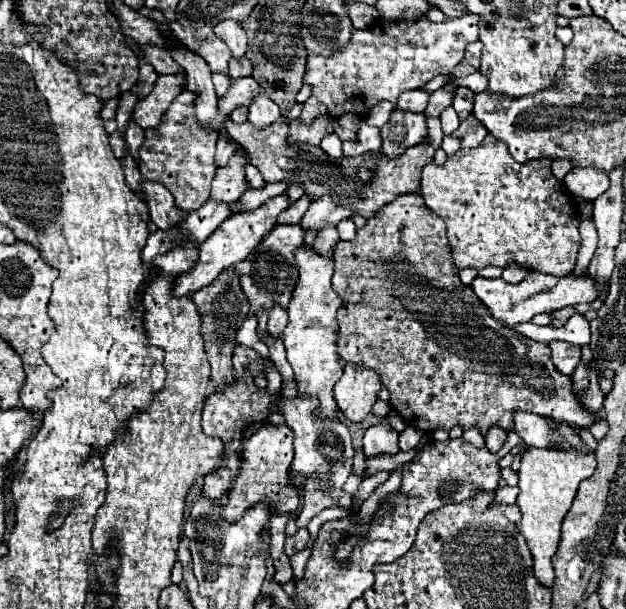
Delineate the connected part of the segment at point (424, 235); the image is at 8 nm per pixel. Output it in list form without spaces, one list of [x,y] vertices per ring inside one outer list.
[[[420,192],[396,196],[370,216],[364,228],[356,230],[354,240],[336,244],[334,288],[344,300],[338,312],[340,358],[378,372],[390,392],[390,406],[408,426],[418,426],[424,434],[432,434],[436,428],[450,430],[456,424],[464,430],[476,426],[482,434],[492,424],[510,432],[512,412],[516,410],[568,422],[576,428],[590,428],[600,418],[576,400],[572,378],[556,370],[548,344],[524,338],[516,330],[492,320],[472,288],[460,282],[444,238],[444,222],[426,208]]]

